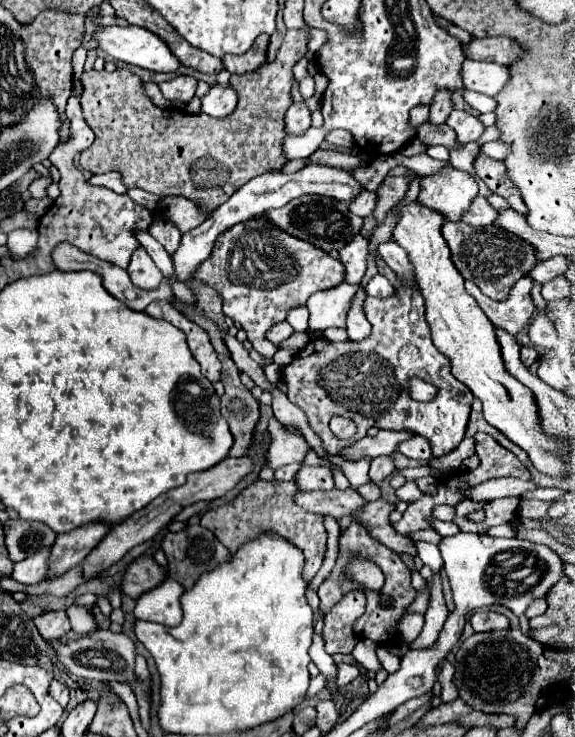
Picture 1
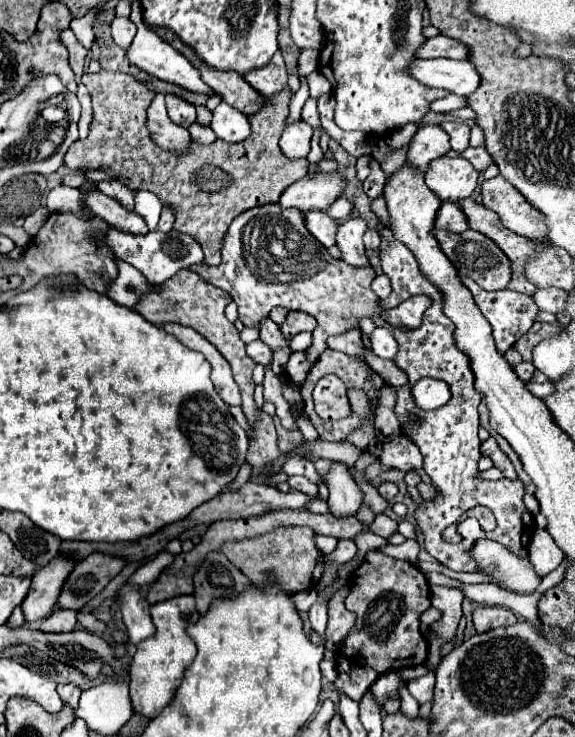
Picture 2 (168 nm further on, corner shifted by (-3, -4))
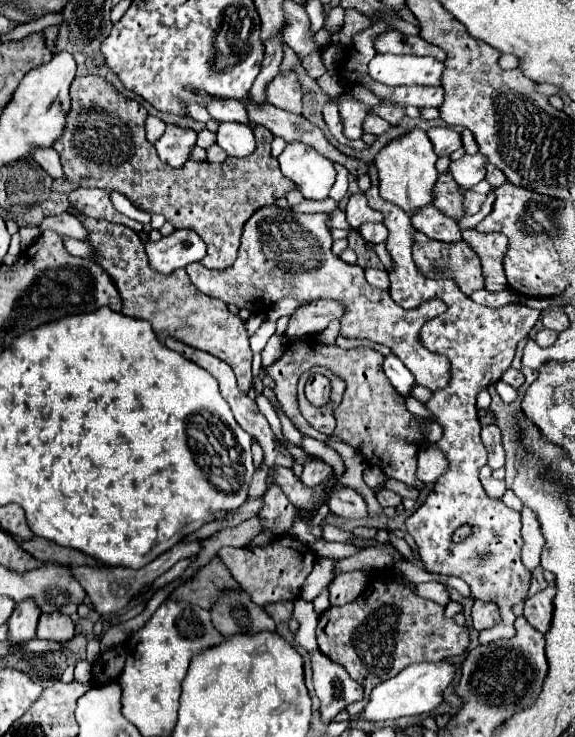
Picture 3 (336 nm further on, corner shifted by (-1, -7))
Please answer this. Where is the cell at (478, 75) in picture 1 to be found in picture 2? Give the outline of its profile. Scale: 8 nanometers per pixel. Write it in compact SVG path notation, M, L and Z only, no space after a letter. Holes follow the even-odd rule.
M415 59L407 73L427 87L441 87L455 95L469 95L479 85L479 75L469 61Z

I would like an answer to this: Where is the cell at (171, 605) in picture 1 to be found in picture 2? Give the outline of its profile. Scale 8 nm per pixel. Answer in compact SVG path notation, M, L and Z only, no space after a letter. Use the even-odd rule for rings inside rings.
M191 595L173 597L165 603L155 603L151 607L151 617L155 625L155 635L151 639L151 647L137 647L137 653L131 661L131 701L133 711L155 719L175 697L175 683L183 679L183 673L191 665L195 657L195 643L187 635L187 627L197 623L199 611L195 607L195 599Z

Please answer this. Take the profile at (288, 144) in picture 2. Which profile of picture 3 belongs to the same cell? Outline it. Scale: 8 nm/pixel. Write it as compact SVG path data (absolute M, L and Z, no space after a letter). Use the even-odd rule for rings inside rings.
M289 142L279 154L281 172L291 178L309 200L323 200L335 184L333 162L303 142Z

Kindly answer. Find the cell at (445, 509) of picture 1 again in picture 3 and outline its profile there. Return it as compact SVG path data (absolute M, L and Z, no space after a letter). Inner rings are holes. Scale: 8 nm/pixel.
M431 444L429 448L419 452L419 460L417 460L417 478L425 484L433 484L433 480L437 480L441 476L441 472L445 470L445 460L441 458L441 454L435 450L435 444Z

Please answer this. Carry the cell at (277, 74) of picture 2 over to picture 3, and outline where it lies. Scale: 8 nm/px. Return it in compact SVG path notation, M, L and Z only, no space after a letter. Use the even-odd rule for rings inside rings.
M277 74L273 82L267 86L267 102L273 106L279 106L287 112L301 114L301 88L297 82L297 74Z

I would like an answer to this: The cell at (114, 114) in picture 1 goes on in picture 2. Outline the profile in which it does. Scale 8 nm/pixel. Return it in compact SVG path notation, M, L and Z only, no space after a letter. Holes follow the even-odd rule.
M99 71L99 73L85 73L81 77L81 83L89 89L91 99L93 99L93 119L89 123L89 135L85 139L75 141L67 155L65 155L65 165L73 171L107 171L113 175L117 181L125 183L129 189L139 191L151 191L153 195L159 197L163 207L169 207L175 215L175 229L193 235L205 253L205 263L207 265L219 265L221 263L221 247L223 247L223 237L231 225L231 221L241 215L247 209L267 205L267 203L279 203L281 193L293 185L297 179L305 177L307 173L307 159L283 159L283 153L279 151L279 137L283 133L285 119L289 115L289 101L291 101L291 91L289 87L283 89L283 93L269 97L269 105L263 107L259 113L249 117L251 123L251 137L239 145L223 143L217 139L211 145L197 145L191 143L189 153L161 153L161 149L149 139L149 131L145 127L145 111L147 111L147 97L145 95L155 95L143 85L133 87L131 85L131 75L125 73L113 73L113 71Z

